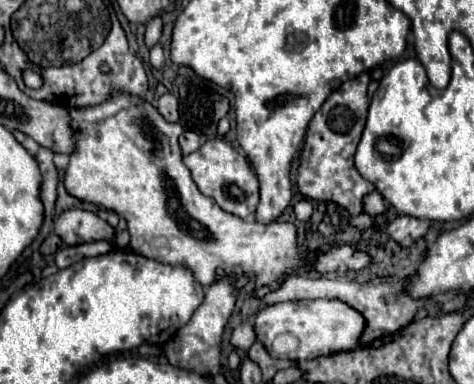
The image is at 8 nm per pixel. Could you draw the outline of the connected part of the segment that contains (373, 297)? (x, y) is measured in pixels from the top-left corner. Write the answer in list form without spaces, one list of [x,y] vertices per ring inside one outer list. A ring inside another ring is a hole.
[[[289,276],[275,292],[269,292],[265,296],[265,302],[275,304],[275,302],[285,302],[285,300],[301,300],[301,298],[307,298],[307,294],[311,294],[311,298],[339,298],[341,302],[355,308],[365,318],[365,330],[359,338],[361,346],[365,346],[381,336],[395,334],[397,330],[405,328],[413,320],[417,310],[423,306],[423,302],[413,300],[409,294],[405,294],[403,288],[405,288],[405,280],[393,280],[393,278],[389,280],[377,278],[365,284],[357,284],[357,282],[343,282],[339,278],[325,278],[325,276],[319,280]]]

